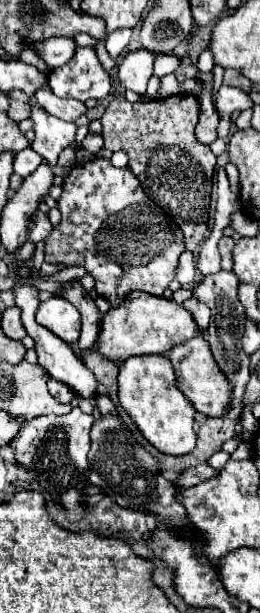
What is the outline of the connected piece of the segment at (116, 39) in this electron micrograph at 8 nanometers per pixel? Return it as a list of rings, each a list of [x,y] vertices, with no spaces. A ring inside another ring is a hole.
[[[118,29],[118,31],[114,31],[114,33],[108,35],[108,39],[104,41],[104,45],[106,45],[106,49],[108,49],[108,53],[110,53],[112,59],[116,59],[124,51],[124,47],[130,41],[130,35],[132,35],[130,29]]]

